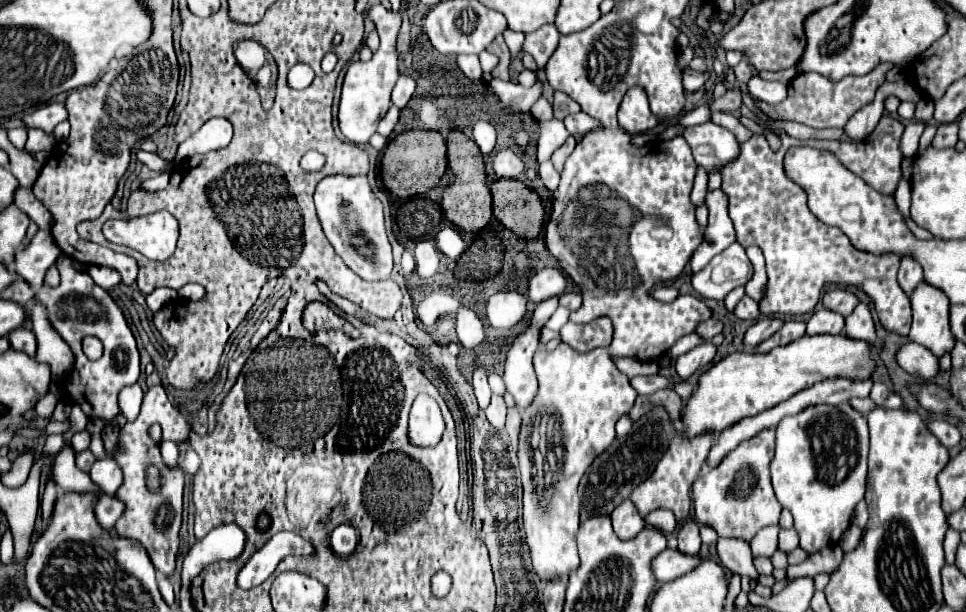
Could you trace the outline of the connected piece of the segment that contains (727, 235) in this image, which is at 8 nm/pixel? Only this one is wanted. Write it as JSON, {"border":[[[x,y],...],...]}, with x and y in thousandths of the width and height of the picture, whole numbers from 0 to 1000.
{"border":[[[747,310],[733,317],[731,333],[735,343],[735,356],[733,356],[733,369],[729,379],[729,395],[716,415],[716,444],[727,441],[741,415],[752,408],[762,392],[758,363],[752,346],[752,324]]]}

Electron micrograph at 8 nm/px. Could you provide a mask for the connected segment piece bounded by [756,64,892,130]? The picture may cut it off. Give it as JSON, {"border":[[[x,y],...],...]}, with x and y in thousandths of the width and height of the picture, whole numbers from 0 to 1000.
{"border":[[[915,105],[915,108],[907,108],[907,114],[903,114],[896,124],[890,127],[872,127],[870,134],[861,137],[857,134],[857,127],[843,121],[843,118],[828,118],[822,134],[816,137],[816,157],[812,167],[807,170],[793,170],[793,167],[785,167],[783,176],[787,183],[791,183],[795,190],[795,196],[799,199],[828,199],[834,206],[841,206],[845,212],[853,212],[853,209],[874,209],[876,199],[882,193],[884,183],[888,183],[892,173],[896,173],[899,167],[903,167],[907,144],[917,131],[917,118],[923,108]]]}

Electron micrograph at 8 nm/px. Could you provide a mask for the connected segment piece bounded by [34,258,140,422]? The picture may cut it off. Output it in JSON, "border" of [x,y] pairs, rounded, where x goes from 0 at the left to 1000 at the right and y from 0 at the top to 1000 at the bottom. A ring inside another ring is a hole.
{"border":[[[66,422],[66,431],[58,431],[58,435],[60,435],[60,444],[62,444],[62,464],[58,471],[43,467],[37,477],[35,493],[41,493],[48,503],[50,526],[64,549],[64,556],[68,556],[68,562],[72,565],[72,572],[77,578],[77,601],[75,601],[70,621],[66,621],[66,641],[68,641],[68,647],[75,660],[79,660],[81,650],[83,650],[87,660],[93,663],[93,670],[87,670],[87,673],[93,673],[91,683],[106,683],[106,686],[116,690],[122,680],[120,650],[122,650],[124,634],[133,631],[133,627],[139,627],[145,614],[145,578],[143,578],[143,569],[141,569],[141,556],[139,556],[139,549],[137,549],[137,542],[130,529],[130,520],[128,520],[126,507],[120,500],[120,493],[116,490],[116,484],[110,474],[99,467],[89,444],[81,444],[75,435],[75,425],[70,425],[70,422]],[[89,549],[99,549],[108,562],[106,585],[101,585],[101,588],[91,588],[89,585],[89,578],[85,575],[85,556]]]}

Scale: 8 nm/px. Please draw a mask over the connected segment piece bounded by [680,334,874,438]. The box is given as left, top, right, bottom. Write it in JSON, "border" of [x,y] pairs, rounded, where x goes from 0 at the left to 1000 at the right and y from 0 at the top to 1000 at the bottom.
{"border":[[[872,546],[859,549],[830,549],[816,565],[807,565],[795,578],[778,575],[760,575],[731,605],[716,647],[706,663],[706,709],[710,716],[727,709],[745,709],[747,703],[760,696],[768,683],[783,680],[824,641],[839,634],[845,624],[863,614],[880,618],[899,618],[905,605],[903,569],[896,559],[874,552]]]}

